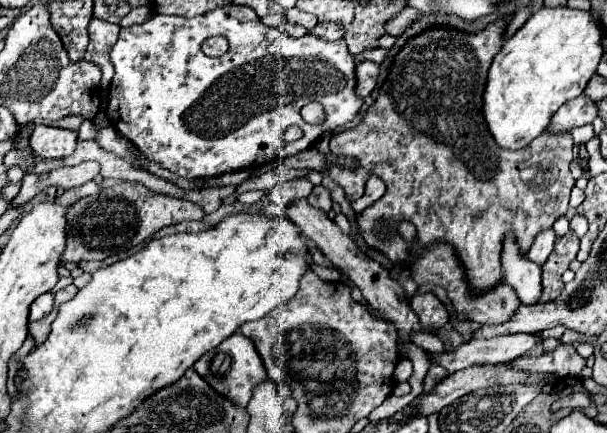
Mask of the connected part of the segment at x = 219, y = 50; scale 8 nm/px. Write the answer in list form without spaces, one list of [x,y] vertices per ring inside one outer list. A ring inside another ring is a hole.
[[[217,36],[208,38],[201,46],[201,50],[211,57],[219,57],[228,50],[228,42],[226,38]]]

